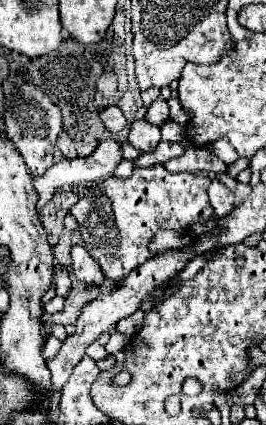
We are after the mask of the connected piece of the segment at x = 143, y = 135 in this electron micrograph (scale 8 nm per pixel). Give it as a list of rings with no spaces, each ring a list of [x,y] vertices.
[[[134,120],[130,124],[128,142],[142,152],[154,152],[160,142],[160,128],[146,122],[146,120]]]

